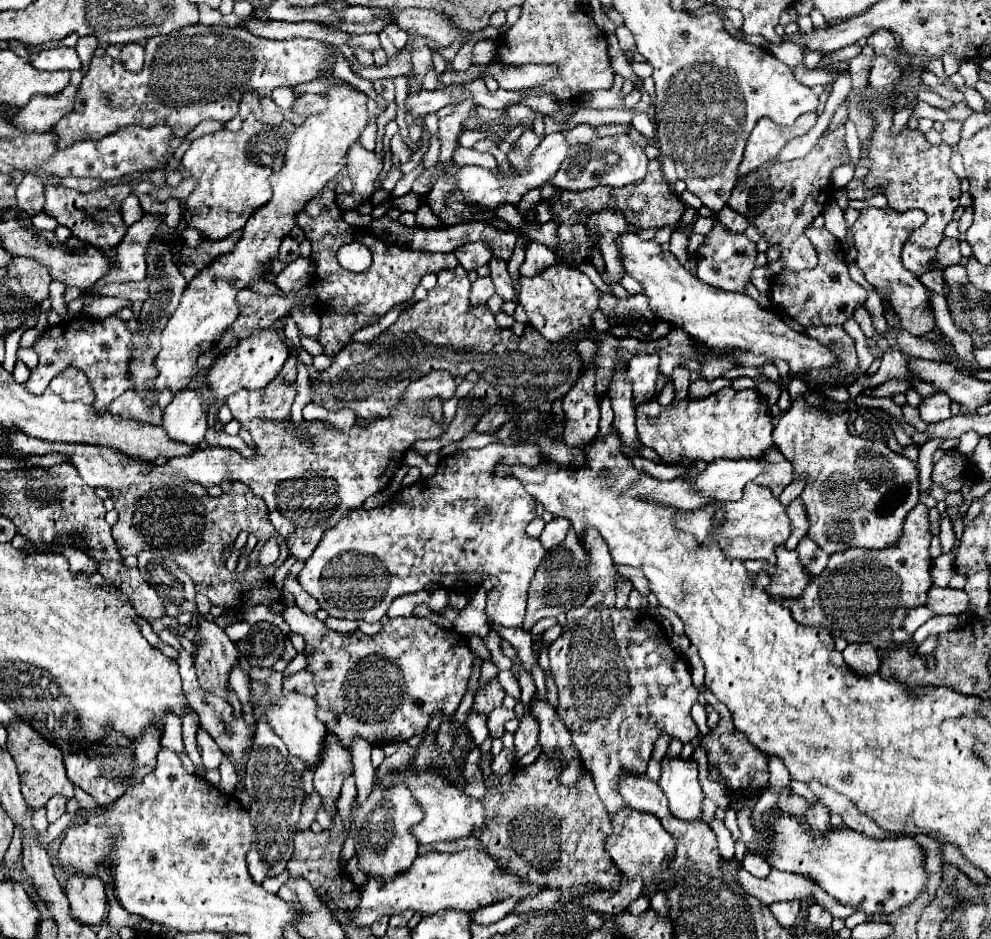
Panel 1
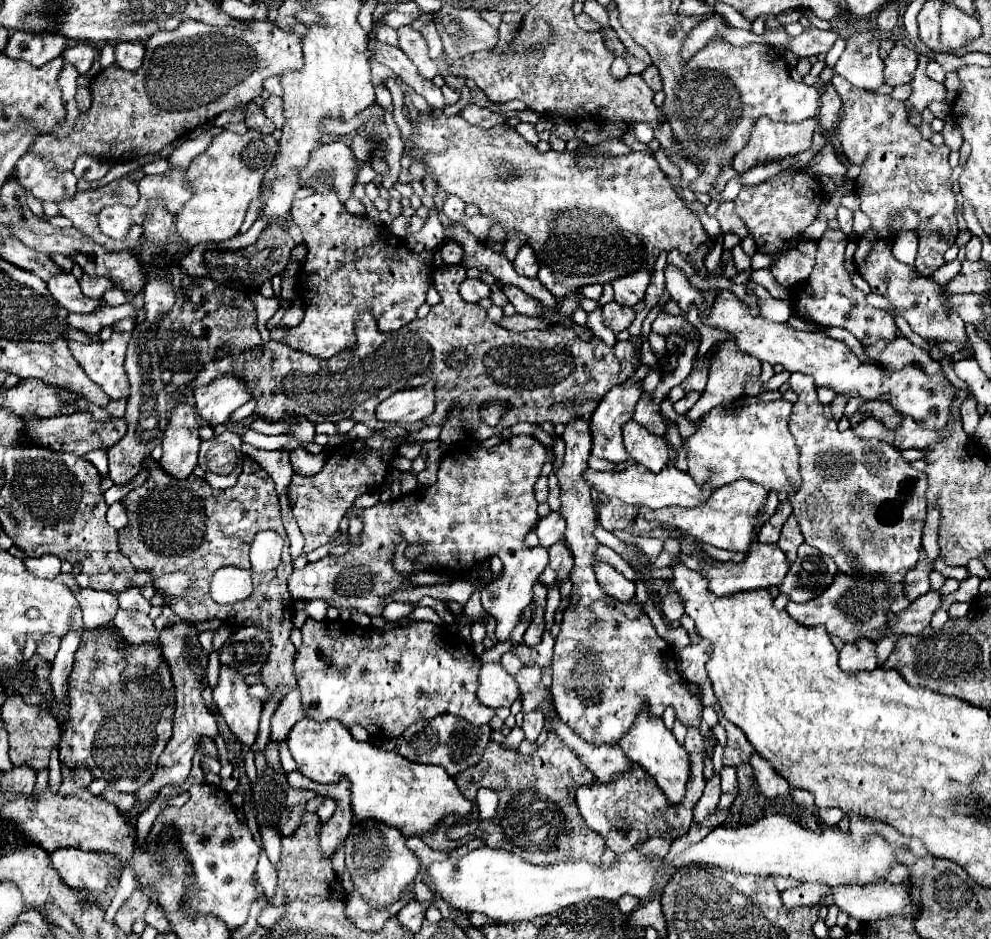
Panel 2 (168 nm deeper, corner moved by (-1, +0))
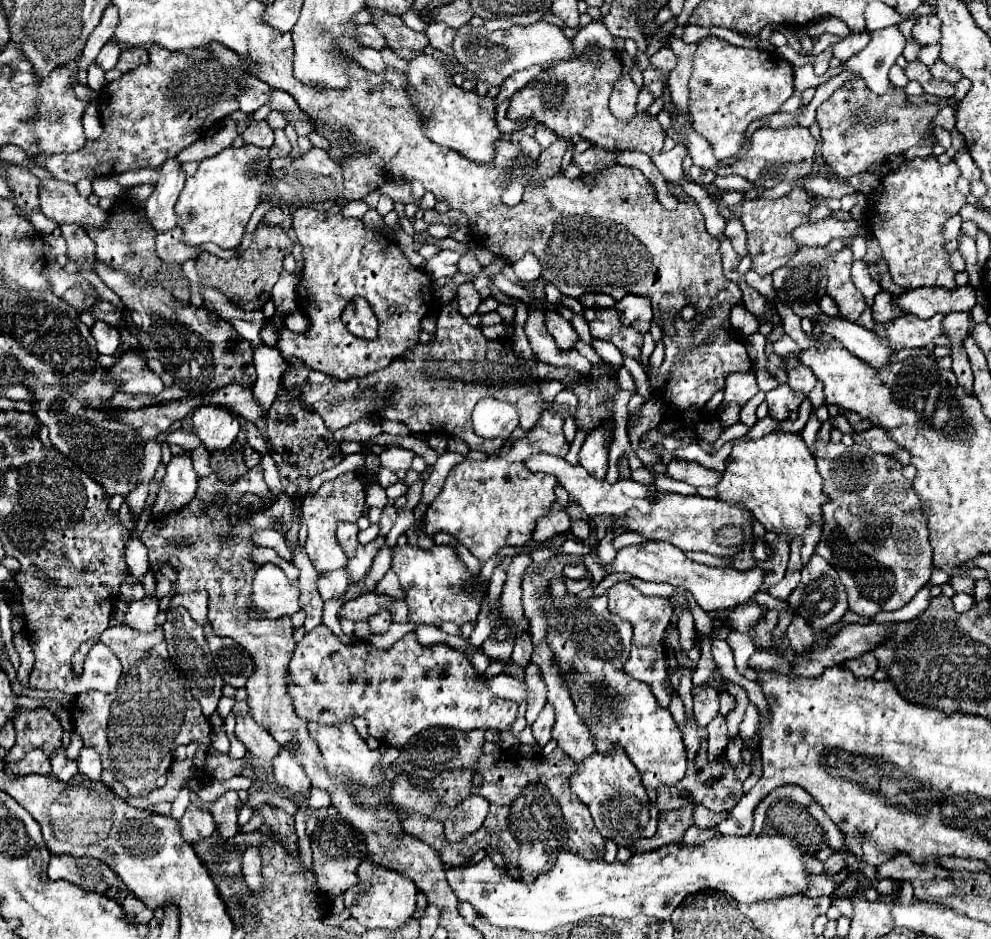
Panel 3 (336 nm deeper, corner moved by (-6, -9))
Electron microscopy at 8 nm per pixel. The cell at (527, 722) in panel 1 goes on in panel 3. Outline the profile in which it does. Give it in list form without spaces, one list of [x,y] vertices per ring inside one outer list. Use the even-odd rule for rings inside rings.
[[[544,706],[542,712],[538,714],[536,722],[532,724],[532,732],[534,738],[538,740],[538,746],[546,746],[552,740],[552,722],[554,722],[554,714],[552,714],[552,706]]]

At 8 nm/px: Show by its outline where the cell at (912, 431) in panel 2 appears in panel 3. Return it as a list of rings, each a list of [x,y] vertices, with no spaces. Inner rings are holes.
[[[876,426],[854,434],[854,442],[868,446],[870,450],[876,450],[878,454],[890,454],[890,452],[900,448],[900,446],[896,446],[896,442],[892,442],[888,432],[884,432],[882,428],[876,428]]]

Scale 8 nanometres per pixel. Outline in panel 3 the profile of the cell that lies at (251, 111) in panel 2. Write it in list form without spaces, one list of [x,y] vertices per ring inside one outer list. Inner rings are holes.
[[[252,120],[248,124],[248,128],[242,132],[242,140],[244,140],[244,144],[256,144],[256,146],[262,146],[262,148],[272,148],[274,132],[264,120],[262,122]]]

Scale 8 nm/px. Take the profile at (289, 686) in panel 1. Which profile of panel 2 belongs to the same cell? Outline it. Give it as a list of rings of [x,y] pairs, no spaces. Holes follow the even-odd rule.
[[[295,687],[281,699],[281,703],[271,719],[271,739],[273,741],[287,739],[289,729],[303,717],[305,717],[305,713],[303,713],[303,705],[301,705],[301,693],[299,693],[299,687]]]

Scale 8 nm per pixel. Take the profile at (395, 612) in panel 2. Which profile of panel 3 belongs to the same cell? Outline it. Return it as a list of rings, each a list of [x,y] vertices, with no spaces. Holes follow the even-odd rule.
[[[382,610],[382,612],[378,612],[378,614],[372,614],[372,616],[368,618],[370,634],[384,634],[390,624],[392,624],[392,616],[390,616],[386,610]]]

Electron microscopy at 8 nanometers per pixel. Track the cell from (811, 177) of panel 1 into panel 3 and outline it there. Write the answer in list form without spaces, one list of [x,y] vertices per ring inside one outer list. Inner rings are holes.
[[[794,188],[790,194],[776,198],[776,200],[766,200],[766,198],[754,198],[754,200],[744,200],[742,202],[742,214],[740,220],[744,224],[744,230],[748,234],[748,254],[752,258],[754,270],[760,276],[772,274],[776,268],[782,268],[788,264],[788,260],[796,254],[798,246],[792,240],[792,230],[804,222],[808,222],[810,214],[810,200],[804,188]]]

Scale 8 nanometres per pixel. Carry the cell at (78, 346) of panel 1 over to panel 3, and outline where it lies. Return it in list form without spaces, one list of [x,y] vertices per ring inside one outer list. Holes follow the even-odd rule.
[[[126,352],[116,366],[108,368],[106,378],[114,378],[120,380],[120,388],[122,392],[128,394],[158,394],[162,392],[164,384],[160,380],[160,376],[156,376],[144,362],[144,358],[140,358],[136,352]]]

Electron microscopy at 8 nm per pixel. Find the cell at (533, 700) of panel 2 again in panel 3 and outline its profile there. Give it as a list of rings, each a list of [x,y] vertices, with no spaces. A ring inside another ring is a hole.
[[[500,674],[500,676],[494,676],[494,678],[488,678],[488,690],[492,690],[496,694],[496,698],[526,702],[528,686],[522,680],[510,676],[510,674]]]

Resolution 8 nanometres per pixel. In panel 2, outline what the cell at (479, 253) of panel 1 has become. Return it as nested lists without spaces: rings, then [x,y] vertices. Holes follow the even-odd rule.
[[[447,241],[447,243],[441,247],[441,257],[443,257],[443,261],[445,261],[447,265],[457,265],[457,263],[461,263],[461,261],[465,259],[465,253],[463,253],[463,249],[461,249],[459,243]]]

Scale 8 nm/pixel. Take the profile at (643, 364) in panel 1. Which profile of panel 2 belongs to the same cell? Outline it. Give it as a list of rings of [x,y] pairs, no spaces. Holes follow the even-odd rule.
[[[627,379],[621,385],[615,385],[615,389],[611,389],[611,393],[607,393],[607,397],[603,397],[603,401],[599,403],[597,411],[591,415],[591,435],[593,435],[593,455],[613,461],[613,463],[627,463],[627,451],[623,449],[623,439],[621,439],[621,427],[623,423],[627,423],[633,417],[633,411],[637,407],[637,401],[643,395],[643,389],[639,387],[639,379]]]

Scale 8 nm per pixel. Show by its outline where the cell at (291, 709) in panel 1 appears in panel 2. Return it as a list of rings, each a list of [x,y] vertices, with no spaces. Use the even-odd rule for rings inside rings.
[[[301,719],[299,723],[295,723],[291,727],[289,733],[289,741],[291,741],[291,755],[295,759],[295,763],[299,765],[299,771],[309,777],[311,781],[317,783],[335,783],[341,779],[341,775],[345,775],[351,781],[351,807],[353,807],[353,817],[355,819],[377,819],[383,821],[387,825],[393,825],[397,829],[403,831],[405,837],[423,837],[425,833],[433,833],[437,831],[439,823],[453,815],[453,817],[467,817],[471,813],[471,801],[465,799],[461,795],[461,791],[457,789],[455,781],[447,775],[445,769],[439,769],[435,765],[421,765],[421,763],[411,763],[409,759],[401,757],[395,751],[387,751],[387,749],[377,749],[371,743],[359,743],[351,737],[349,729],[343,727],[343,723],[329,719],[329,721],[315,721],[315,719]]]

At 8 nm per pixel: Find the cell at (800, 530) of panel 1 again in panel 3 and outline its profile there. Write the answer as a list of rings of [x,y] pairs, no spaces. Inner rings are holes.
[[[794,540],[794,542],[790,544],[792,554],[790,554],[790,564],[788,564],[786,576],[784,576],[776,586],[770,588],[770,594],[772,594],[774,598],[778,598],[778,600],[784,600],[784,602],[786,602],[788,596],[792,594],[792,590],[794,590],[794,588],[798,586],[798,582],[800,582],[800,570],[802,570],[800,546],[802,546],[802,542],[798,542],[798,540]]]

